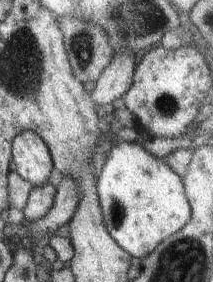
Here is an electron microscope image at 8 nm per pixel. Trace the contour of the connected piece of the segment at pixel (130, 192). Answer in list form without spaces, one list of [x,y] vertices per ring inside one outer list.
[[[119,142],[111,148],[96,179],[96,194],[107,233],[131,257],[145,258],[191,219],[182,178],[137,142]]]

